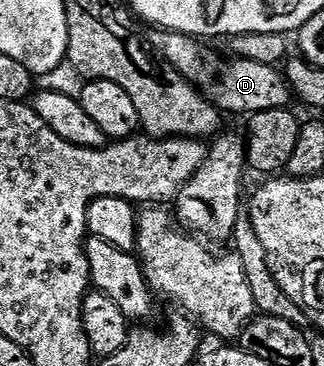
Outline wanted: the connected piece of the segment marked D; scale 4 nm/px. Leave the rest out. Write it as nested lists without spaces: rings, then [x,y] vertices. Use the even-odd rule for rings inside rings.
[[[158,27],[152,28],[146,34],[147,42],[149,42],[155,50],[158,51],[159,56],[165,58],[172,67],[180,73],[180,75],[195,86],[220,114],[227,115],[227,113],[244,113],[250,115],[253,113],[260,113],[261,111],[273,111],[274,109],[288,108],[293,101],[293,90],[286,76],[276,66],[266,65],[265,63],[253,63],[252,61],[244,61],[242,59],[230,59],[226,61],[219,53],[214,53],[210,49],[210,44],[204,43],[198,37],[190,37],[188,33],[178,33],[172,29],[160,29]]]

